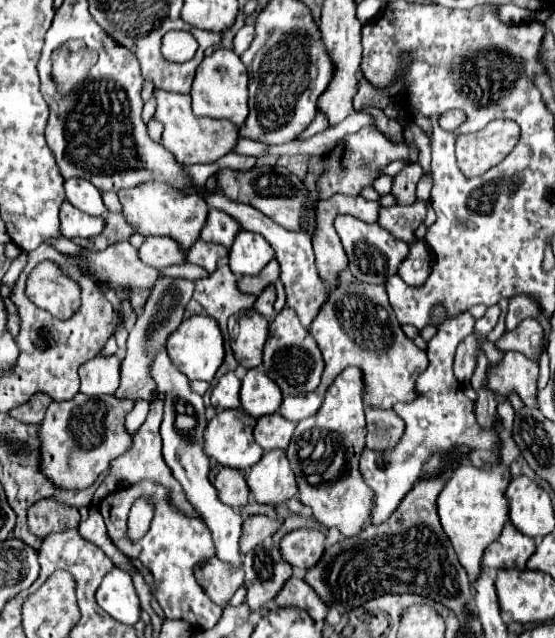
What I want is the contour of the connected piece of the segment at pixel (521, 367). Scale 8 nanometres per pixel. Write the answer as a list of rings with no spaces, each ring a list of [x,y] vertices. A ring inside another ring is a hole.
[[[508,351],[496,371],[492,371],[492,367],[488,369],[486,383],[494,393],[498,393],[498,402],[507,399],[511,393],[518,393],[524,405],[536,407],[534,393],[538,387],[538,361],[516,351]]]

